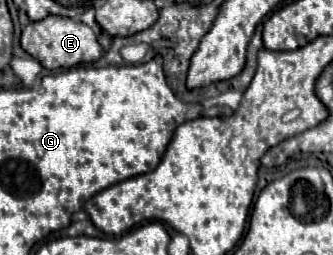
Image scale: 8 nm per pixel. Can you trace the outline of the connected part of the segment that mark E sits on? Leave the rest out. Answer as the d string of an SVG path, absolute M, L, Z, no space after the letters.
M45 17L41 21L29 23L21 33L21 47L45 69L69 69L81 63L93 63L103 53L97 43L97 35L91 31L91 27L65 17Z

